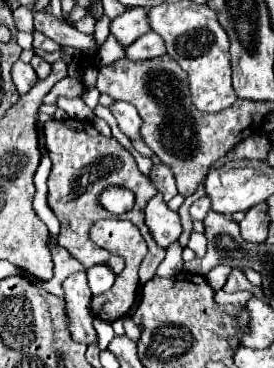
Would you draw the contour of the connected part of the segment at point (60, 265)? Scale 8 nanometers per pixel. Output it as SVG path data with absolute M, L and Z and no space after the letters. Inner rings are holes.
M49 245L49 247L51 247L51 253L53 253L53 263L55 263L53 279L51 279L51 281L41 281L39 285L45 287L49 293L53 293L53 295L57 295L57 297L63 299L63 289L61 289L63 281L65 281L71 273L83 269L83 265L81 265L75 257L71 257L67 249L63 249L63 247L59 247L59 245Z

